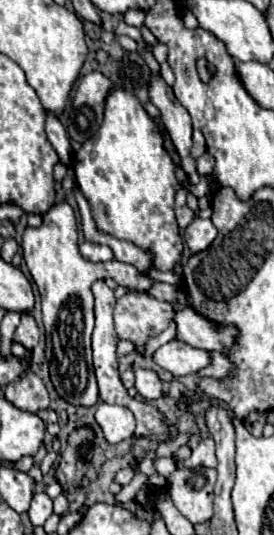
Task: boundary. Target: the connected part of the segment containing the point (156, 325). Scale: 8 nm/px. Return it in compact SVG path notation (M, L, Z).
M128 291L114 309L114 325L120 339L134 343L136 353L144 357L150 337L160 335L174 317L170 303L152 297L150 293Z

